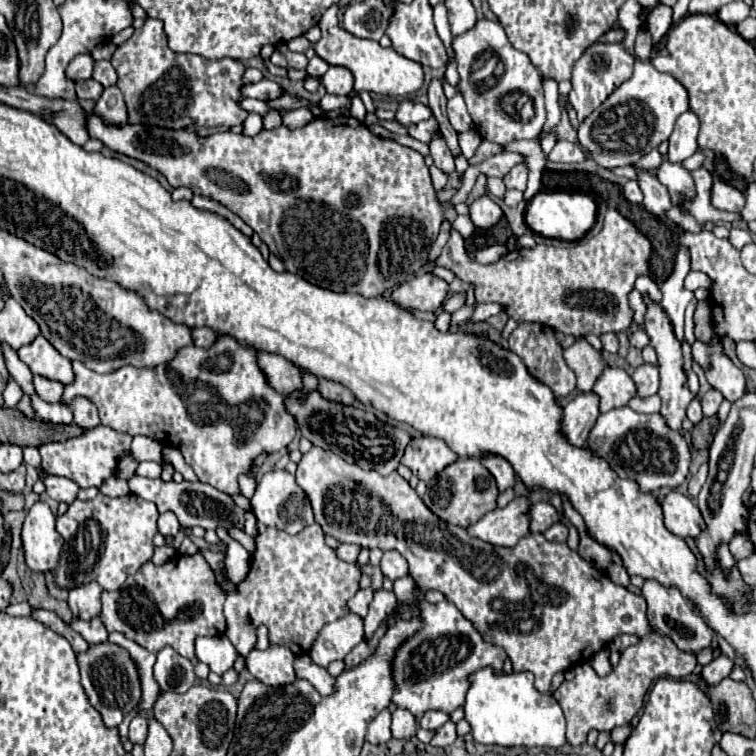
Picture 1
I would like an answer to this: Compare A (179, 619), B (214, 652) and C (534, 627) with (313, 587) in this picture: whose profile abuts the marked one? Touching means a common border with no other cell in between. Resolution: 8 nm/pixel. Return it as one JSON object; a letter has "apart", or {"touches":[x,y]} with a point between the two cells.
{"A":{"touches":[224,615]},"B":{"touches":[232,644]},"C":{"touches":[320,527]}}

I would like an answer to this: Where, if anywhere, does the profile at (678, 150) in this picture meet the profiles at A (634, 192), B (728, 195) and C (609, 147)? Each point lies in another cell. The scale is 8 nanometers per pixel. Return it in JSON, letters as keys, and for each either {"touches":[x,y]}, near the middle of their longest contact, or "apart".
{"A":"apart","B":"apart","C":{"touches":[675,121]}}

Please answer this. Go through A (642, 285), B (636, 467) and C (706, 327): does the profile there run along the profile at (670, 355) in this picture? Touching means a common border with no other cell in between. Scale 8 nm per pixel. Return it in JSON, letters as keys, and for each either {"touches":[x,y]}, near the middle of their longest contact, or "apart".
{"A":{"touches":[651,299]},"B":{"touches":[668,426]},"C":"apart"}

